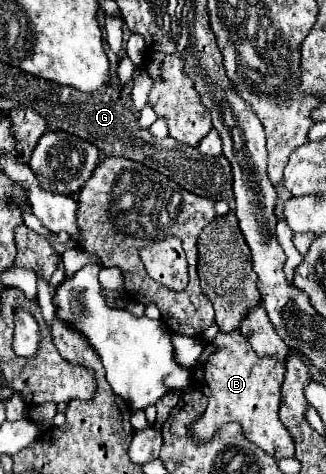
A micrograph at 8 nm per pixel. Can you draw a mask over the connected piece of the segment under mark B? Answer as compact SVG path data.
M234 330L230 334L218 332L216 338L204 346L204 352L200 354L194 370L194 380L200 380L202 376L198 390L202 390L208 398L208 408L200 418L196 418L196 422L192 422L192 438L206 443L216 434L220 424L240 422L244 436L250 442L258 444L266 454L274 458L294 456L296 444L292 442L292 434L284 430L284 424L278 416L284 370L284 362L268 356L260 358L252 350L250 342L240 334L240 330Z

